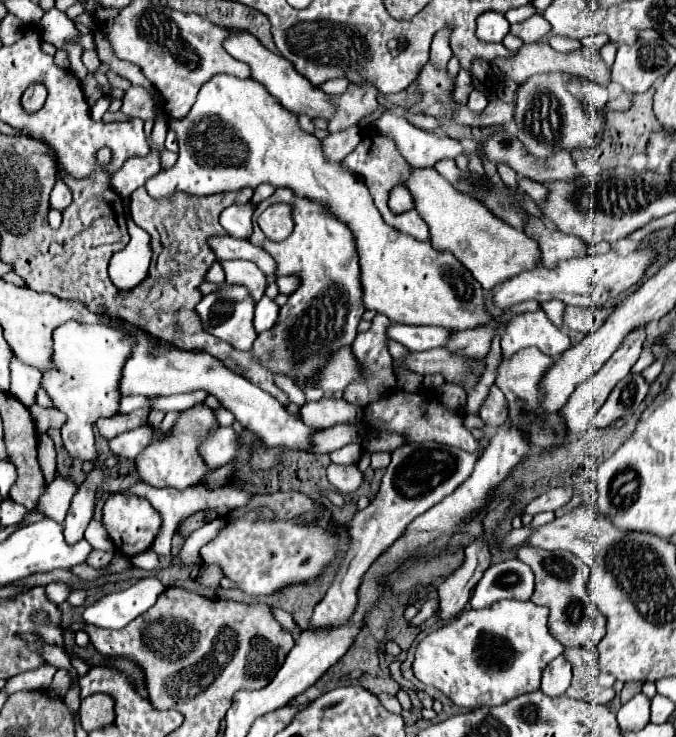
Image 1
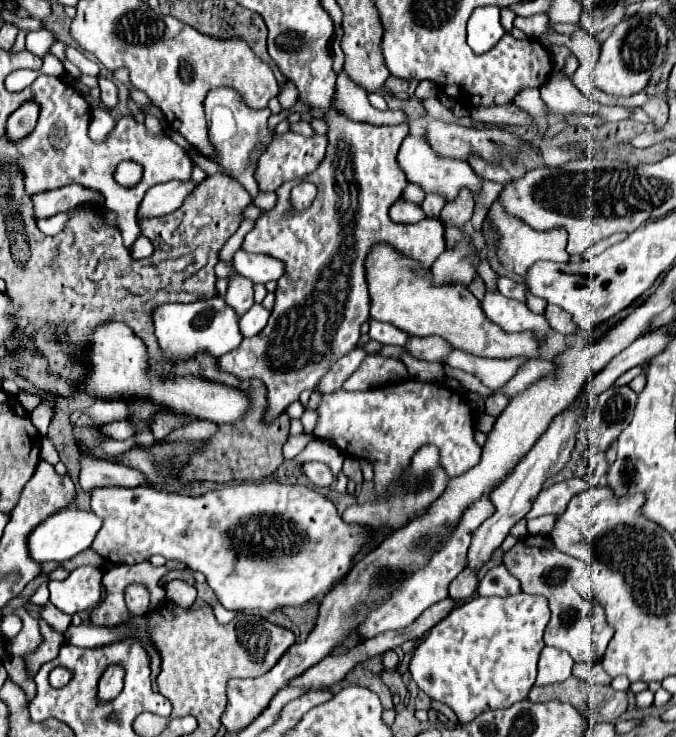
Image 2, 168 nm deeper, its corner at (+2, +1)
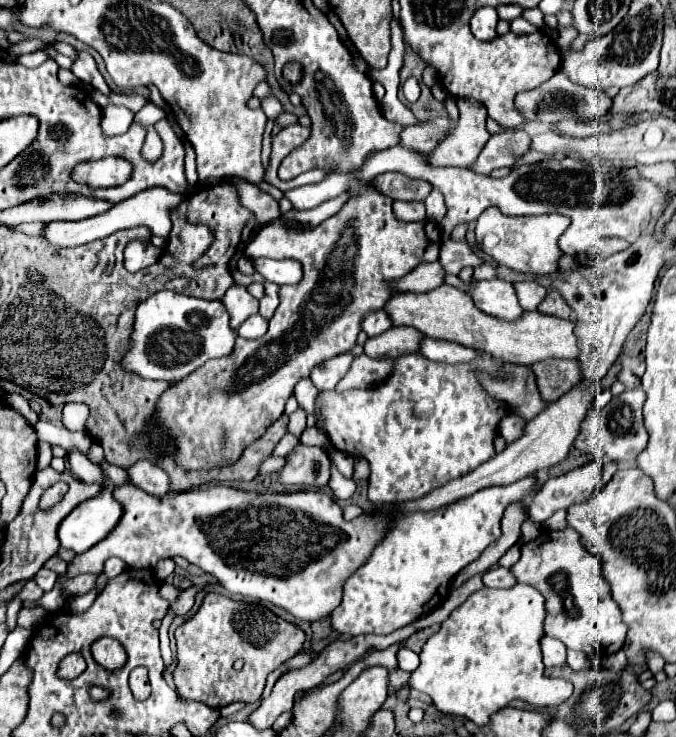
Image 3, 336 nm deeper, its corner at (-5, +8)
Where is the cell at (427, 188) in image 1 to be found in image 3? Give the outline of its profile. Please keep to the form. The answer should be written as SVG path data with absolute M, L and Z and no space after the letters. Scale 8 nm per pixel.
M441 262L431 264L419 264L413 272L403 276L401 280L395 280L397 292L429 292L439 288L445 282L447 272L443 270Z

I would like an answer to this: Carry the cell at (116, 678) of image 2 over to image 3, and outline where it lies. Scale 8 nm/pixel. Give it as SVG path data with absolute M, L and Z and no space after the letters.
M99 638L91 646L91 652L93 652L93 658L97 660L97 664L107 668L109 672L119 670L119 668L123 668L127 664L125 648L113 638Z

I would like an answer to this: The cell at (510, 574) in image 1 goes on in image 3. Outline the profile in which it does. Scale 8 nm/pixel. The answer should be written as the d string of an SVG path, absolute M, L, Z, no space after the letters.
M495 566L495 568L489 568L485 574L483 574L483 584L489 586L489 588L511 588L515 586L515 576L511 574L509 568L503 568L503 566Z

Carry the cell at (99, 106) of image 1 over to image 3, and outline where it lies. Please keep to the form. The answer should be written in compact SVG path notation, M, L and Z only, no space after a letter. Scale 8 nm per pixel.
M107 104L103 108L103 118L101 118L101 128L105 136L121 136L127 132L127 126L133 122L133 112L127 110L125 106L115 106Z

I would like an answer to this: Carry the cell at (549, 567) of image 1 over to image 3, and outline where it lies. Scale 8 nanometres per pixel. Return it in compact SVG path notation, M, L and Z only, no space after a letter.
M573 528L565 530L543 530L535 540L527 542L521 546L521 558L517 564L511 566L511 572L515 574L517 582L525 582L535 586L543 596L545 596L545 608L547 608L547 618L545 618L545 634L559 638L567 648L585 652L589 658L605 658L621 650L627 634L627 626L621 620L621 610L615 604L611 596L611 588L607 580L603 580L601 572L601 562L597 556L591 556L583 546L579 544L579 534Z

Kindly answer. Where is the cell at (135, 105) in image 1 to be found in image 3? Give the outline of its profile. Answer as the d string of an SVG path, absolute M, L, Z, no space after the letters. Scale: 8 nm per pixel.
M79 52L79 58L73 62L71 72L73 72L79 80L91 84L95 90L101 90L105 96L111 94L111 88L107 86L105 78L103 78L103 74L99 72L99 68L97 68L97 64L95 64L95 60L93 60L91 54Z

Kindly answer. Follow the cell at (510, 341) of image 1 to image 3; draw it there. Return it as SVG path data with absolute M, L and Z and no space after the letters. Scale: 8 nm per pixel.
M481 280L469 294L479 310L503 320L517 320L525 312L517 300L513 284L505 280Z

